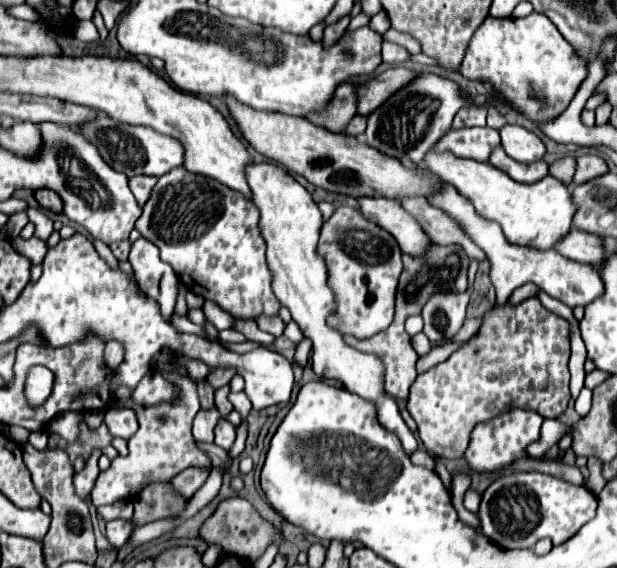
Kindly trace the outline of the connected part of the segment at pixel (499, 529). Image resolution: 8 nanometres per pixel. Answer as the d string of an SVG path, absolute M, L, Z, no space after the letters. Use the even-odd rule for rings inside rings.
M520 471L496 479L482 493L480 505L478 519L482 533L504 549L524 549L534 547L534 543L544 537L552 539L554 545L568 541L596 515L598 503L596 495L582 485L570 485L540 471Z

